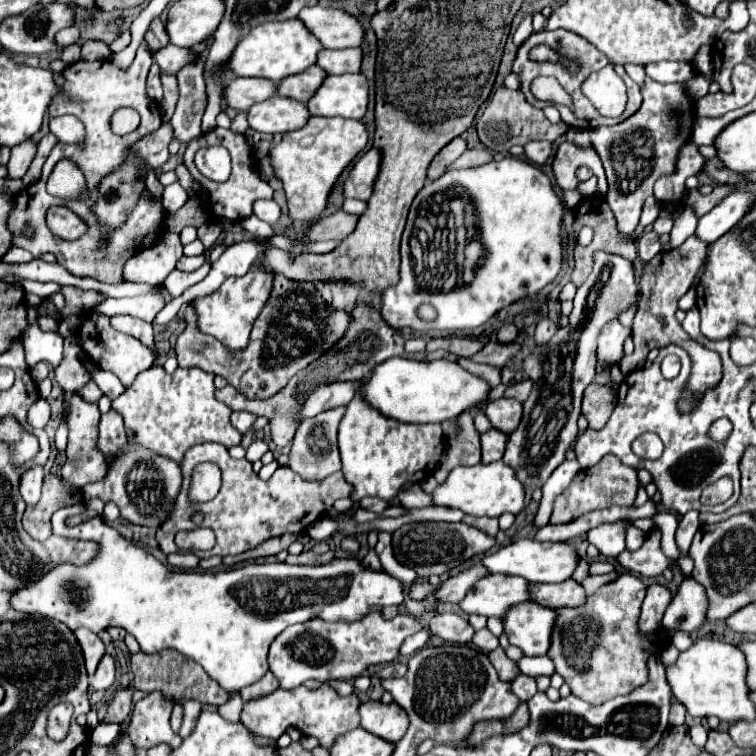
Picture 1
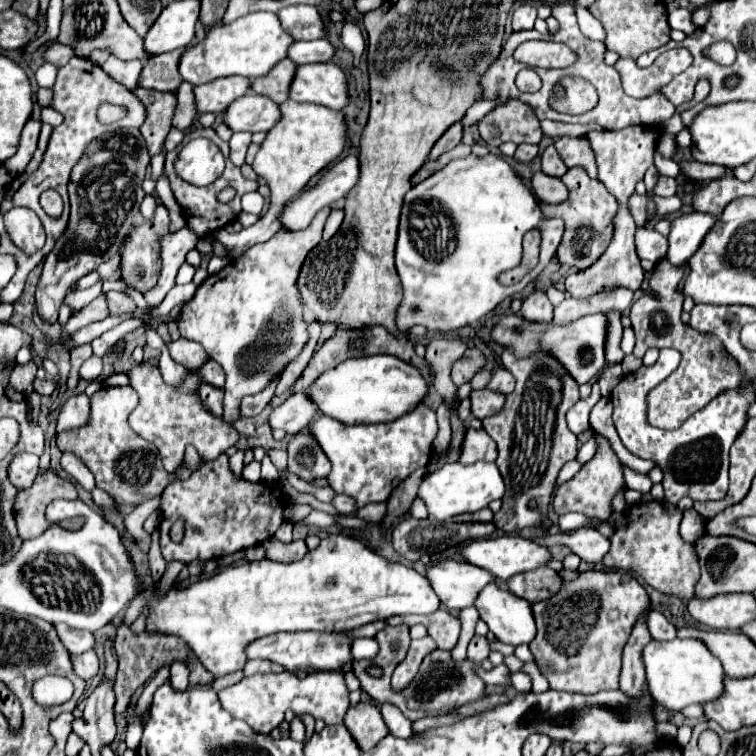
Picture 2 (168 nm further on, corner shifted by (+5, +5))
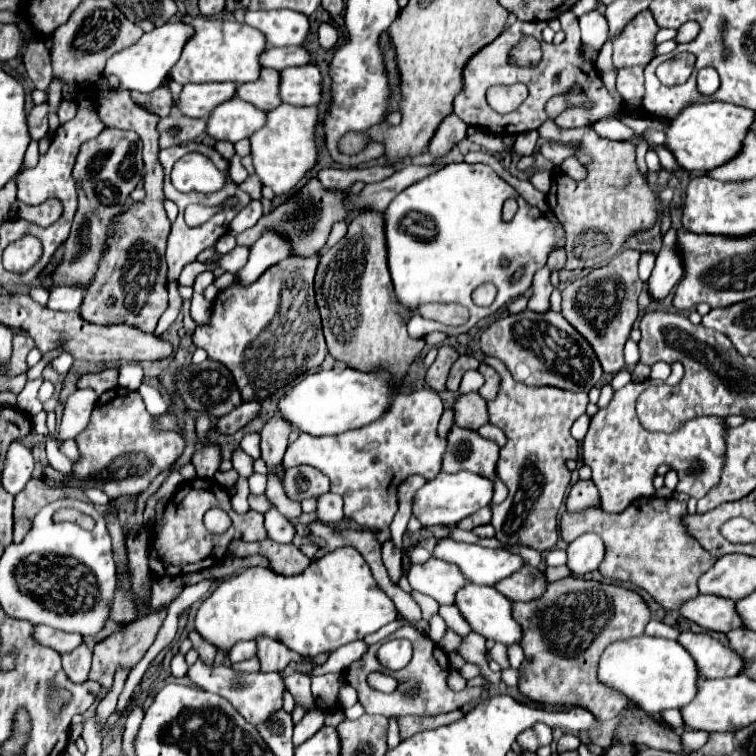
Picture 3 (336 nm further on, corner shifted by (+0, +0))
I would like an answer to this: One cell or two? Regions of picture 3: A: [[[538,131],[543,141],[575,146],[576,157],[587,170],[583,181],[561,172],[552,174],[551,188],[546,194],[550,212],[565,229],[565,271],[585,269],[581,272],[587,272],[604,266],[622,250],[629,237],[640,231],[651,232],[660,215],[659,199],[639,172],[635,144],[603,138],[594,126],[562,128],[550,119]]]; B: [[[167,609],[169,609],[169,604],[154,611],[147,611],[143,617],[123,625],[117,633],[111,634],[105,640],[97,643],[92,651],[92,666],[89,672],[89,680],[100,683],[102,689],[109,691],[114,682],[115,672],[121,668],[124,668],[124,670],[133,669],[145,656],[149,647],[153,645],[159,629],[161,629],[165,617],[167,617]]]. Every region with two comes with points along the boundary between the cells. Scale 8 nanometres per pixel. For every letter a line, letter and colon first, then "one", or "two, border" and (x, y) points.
A: one
B: one

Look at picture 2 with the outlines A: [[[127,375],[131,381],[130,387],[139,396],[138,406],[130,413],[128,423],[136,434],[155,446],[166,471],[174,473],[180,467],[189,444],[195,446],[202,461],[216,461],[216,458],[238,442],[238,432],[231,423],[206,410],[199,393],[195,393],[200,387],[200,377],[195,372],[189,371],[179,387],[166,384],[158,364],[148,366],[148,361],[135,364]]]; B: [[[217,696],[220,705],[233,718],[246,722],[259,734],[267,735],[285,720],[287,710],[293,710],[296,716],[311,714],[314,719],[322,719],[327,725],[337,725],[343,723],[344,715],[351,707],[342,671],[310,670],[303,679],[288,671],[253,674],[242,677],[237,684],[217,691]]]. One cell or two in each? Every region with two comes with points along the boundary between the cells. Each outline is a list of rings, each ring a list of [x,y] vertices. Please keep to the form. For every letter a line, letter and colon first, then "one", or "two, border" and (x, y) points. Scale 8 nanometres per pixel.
A: one
B: one

